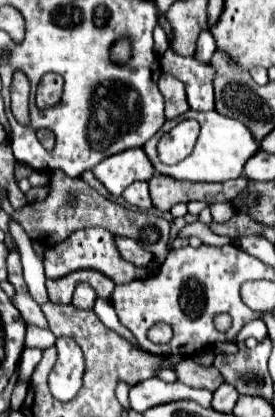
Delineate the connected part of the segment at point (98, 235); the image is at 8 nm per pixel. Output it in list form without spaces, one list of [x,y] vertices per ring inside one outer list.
[[[103,228],[77,230],[65,242],[59,242],[59,246],[45,246],[43,264],[45,264],[45,276],[47,278],[61,278],[61,276],[67,276],[75,270],[99,270],[105,276],[109,276],[115,284],[127,284],[133,280],[143,280],[143,278],[155,276],[161,268],[159,262],[153,262],[147,268],[137,268],[137,266],[125,262],[113,246],[113,234],[109,234]]]

